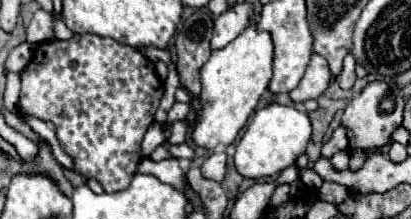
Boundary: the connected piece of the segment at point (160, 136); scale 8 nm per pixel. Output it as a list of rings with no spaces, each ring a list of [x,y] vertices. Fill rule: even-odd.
[[[153,123],[153,125],[149,127],[149,131],[145,133],[145,137],[143,137],[143,143],[141,143],[143,159],[147,159],[155,147],[163,145],[163,141],[165,141],[167,137],[169,137],[169,129],[163,129],[163,125]]]

